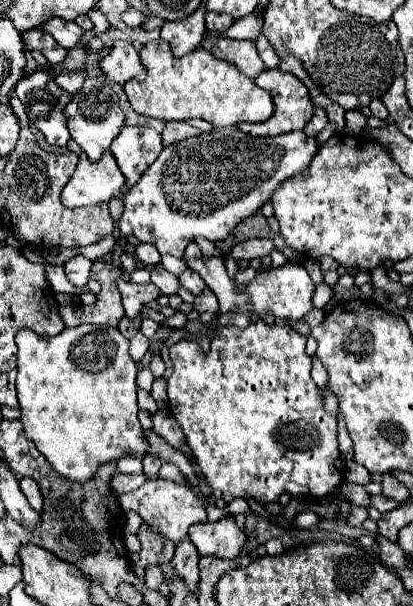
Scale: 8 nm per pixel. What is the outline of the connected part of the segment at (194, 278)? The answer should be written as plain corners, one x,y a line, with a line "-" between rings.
187,270
185,274
181,274
181,276
179,276
179,280
181,280
181,286
183,286
183,288
187,288
189,292
193,292
195,296
199,296
199,294
207,288
205,280
203,280
197,272
191,272
191,270

